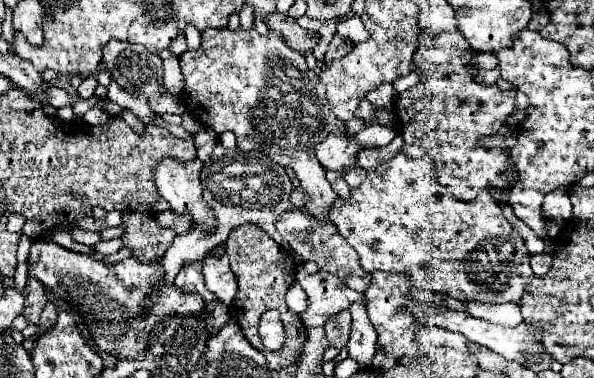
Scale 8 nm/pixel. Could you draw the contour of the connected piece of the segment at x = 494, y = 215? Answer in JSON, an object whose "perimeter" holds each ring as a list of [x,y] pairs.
{"perimeter":[[[399,151],[389,161],[369,169],[365,183],[353,187],[349,199],[335,199],[329,209],[329,219],[359,253],[359,263],[367,273],[377,269],[407,273],[415,287],[445,291],[449,297],[459,301],[479,301],[489,305],[521,301],[533,279],[527,247],[489,191],[483,189],[473,201],[455,199],[441,183],[437,183],[435,167],[425,157],[413,159]]]}

